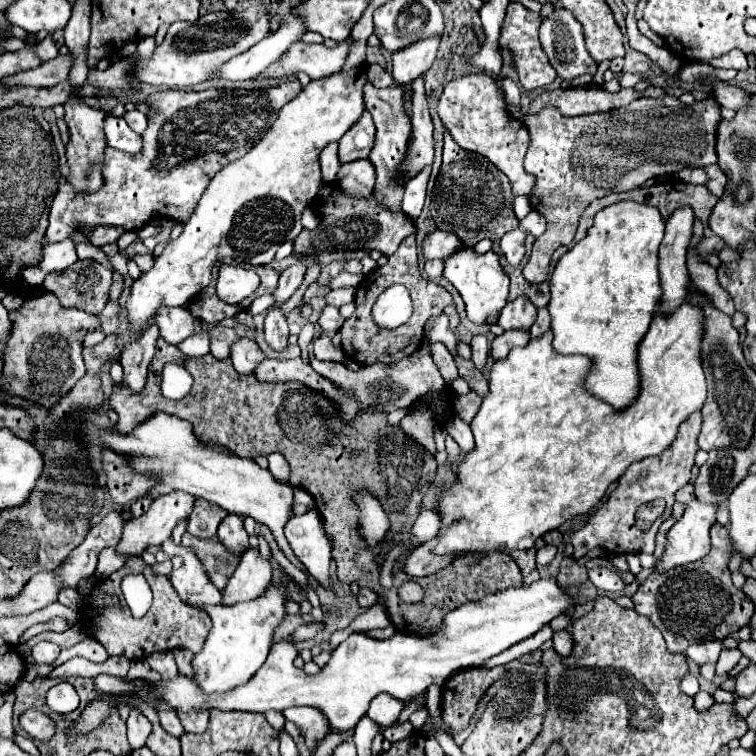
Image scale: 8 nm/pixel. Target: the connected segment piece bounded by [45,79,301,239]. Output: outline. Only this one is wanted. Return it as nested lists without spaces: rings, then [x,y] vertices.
[[[297,79],[285,81],[277,87],[267,89],[205,89],[205,91],[161,91],[153,93],[145,99],[157,113],[149,113],[149,125],[143,133],[143,151],[139,155],[121,153],[119,149],[105,149],[105,187],[93,195],[77,195],[69,185],[61,185],[53,207],[49,213],[47,239],[69,239],[73,233],[91,231],[99,225],[116,225],[126,231],[139,231],[153,217],[161,215],[163,219],[173,219],[179,223],[187,223],[189,215],[199,203],[207,183],[213,175],[225,167],[227,163],[245,155],[255,143],[265,135],[267,127],[275,121],[279,109],[289,103],[301,89]]]

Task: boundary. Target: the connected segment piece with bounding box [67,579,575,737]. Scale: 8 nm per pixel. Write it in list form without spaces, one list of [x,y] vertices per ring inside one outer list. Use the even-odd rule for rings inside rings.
[[[539,579],[531,585],[509,587],[501,593],[493,593],[483,597],[481,601],[465,603],[445,617],[445,629],[439,629],[431,637],[403,635],[397,633],[391,639],[373,639],[367,633],[351,633],[333,653],[329,663],[317,673],[307,675],[303,669],[293,665],[295,661],[295,645],[289,641],[279,641],[271,647],[263,667],[245,683],[235,689],[223,693],[205,693],[191,675],[177,675],[175,681],[159,681],[159,683],[133,683],[131,693],[117,693],[95,699],[81,709],[79,719],[73,721],[67,735],[79,737],[99,729],[109,717],[113,709],[119,705],[133,705],[133,701],[147,703],[157,709],[159,705],[167,705],[173,711],[251,711],[251,713],[267,713],[267,711],[285,711],[295,705],[309,705],[325,711],[335,731],[347,731],[357,725],[357,721],[365,715],[369,701],[379,693],[389,693],[395,699],[403,701],[425,693],[431,683],[443,685],[455,671],[467,667],[481,667],[485,659],[497,655],[511,645],[519,643],[535,635],[545,623],[553,617],[561,615],[575,603],[555,581]]]

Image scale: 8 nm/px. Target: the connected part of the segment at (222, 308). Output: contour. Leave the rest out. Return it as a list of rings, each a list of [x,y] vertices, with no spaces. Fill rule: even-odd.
[[[225,259],[221,263],[217,263],[213,267],[211,282],[205,287],[191,303],[191,313],[195,317],[199,317],[201,321],[205,323],[219,323],[221,319],[225,317],[233,317],[235,313],[239,313],[241,305],[227,305],[223,303],[219,297],[217,297],[217,291],[215,290],[216,280],[218,276],[217,268],[223,264],[234,264],[233,261]]]

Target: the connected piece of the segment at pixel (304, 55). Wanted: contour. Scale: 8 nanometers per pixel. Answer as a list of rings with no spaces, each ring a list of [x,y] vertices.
[[[347,37],[345,41],[337,43],[337,47],[329,49],[323,43],[307,45],[299,41],[259,77],[285,77],[285,75],[297,75],[299,71],[307,73],[311,79],[323,79],[327,75],[335,75],[343,69],[347,53],[353,47],[353,43],[355,43],[353,37]]]

